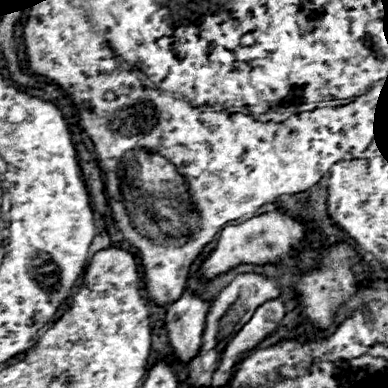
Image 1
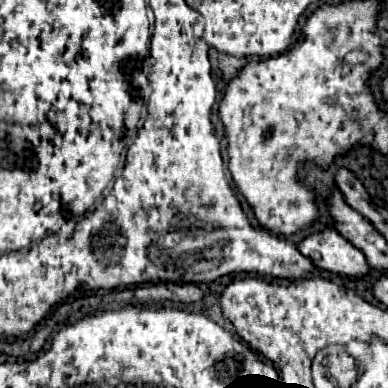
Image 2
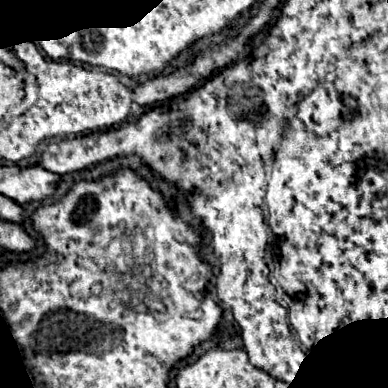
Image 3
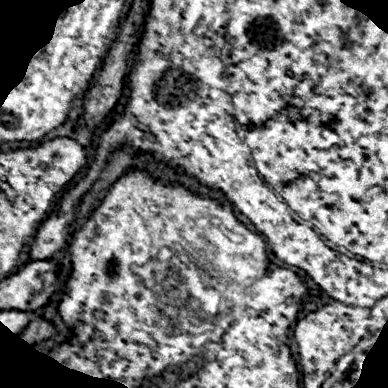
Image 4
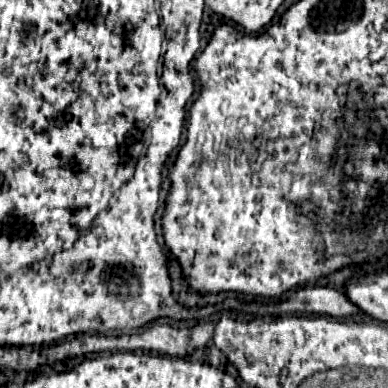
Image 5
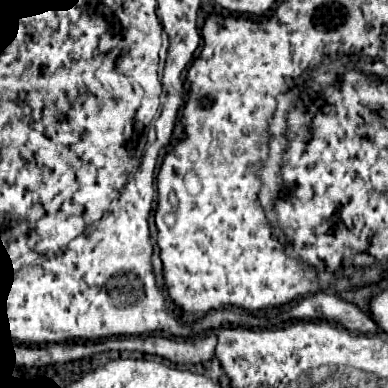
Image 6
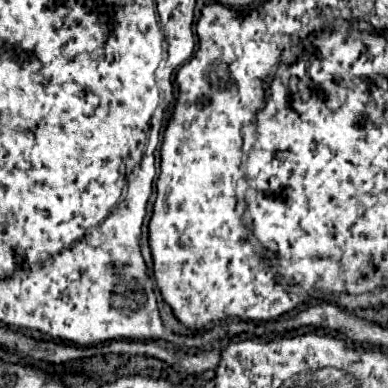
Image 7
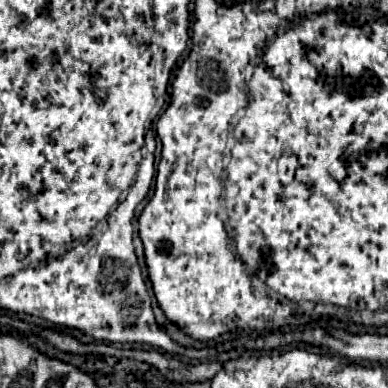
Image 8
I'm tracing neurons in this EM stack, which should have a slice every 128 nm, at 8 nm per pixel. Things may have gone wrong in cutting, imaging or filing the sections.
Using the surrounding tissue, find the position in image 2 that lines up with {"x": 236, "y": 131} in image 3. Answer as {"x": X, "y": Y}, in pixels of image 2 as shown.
{"x": 131, "y": 236}

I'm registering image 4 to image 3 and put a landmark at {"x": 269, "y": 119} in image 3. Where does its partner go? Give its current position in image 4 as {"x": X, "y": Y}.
{"x": 214, "y": 90}

